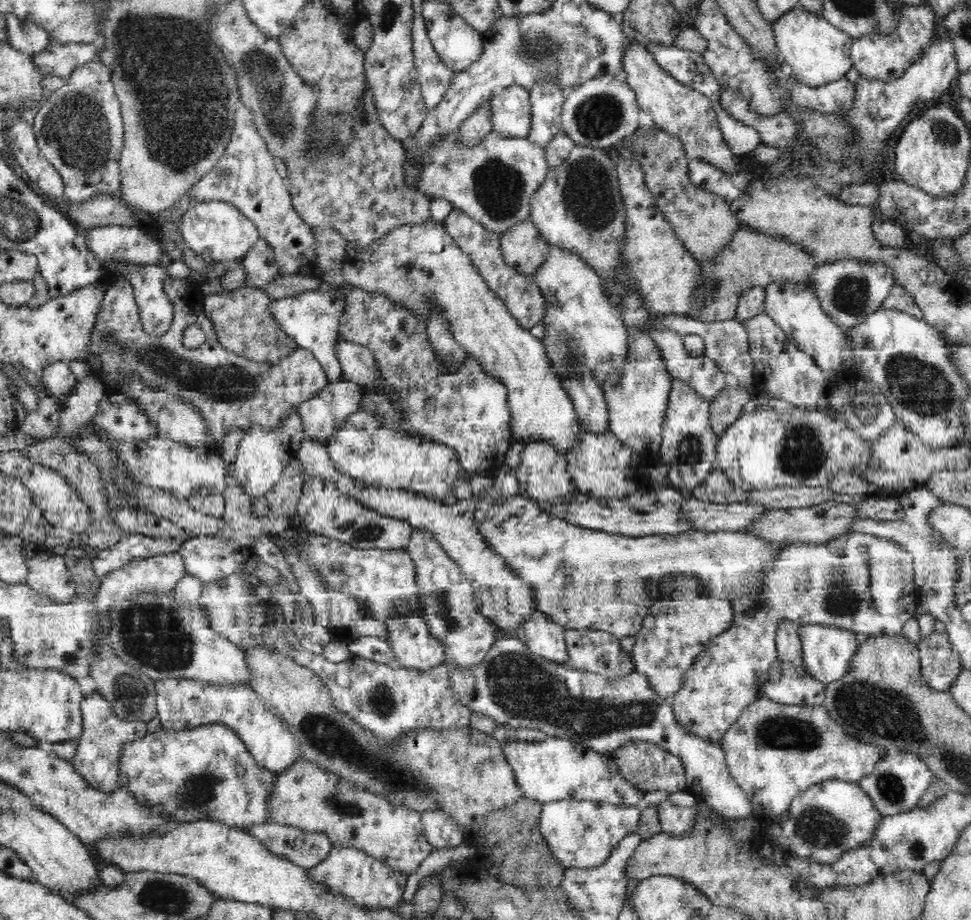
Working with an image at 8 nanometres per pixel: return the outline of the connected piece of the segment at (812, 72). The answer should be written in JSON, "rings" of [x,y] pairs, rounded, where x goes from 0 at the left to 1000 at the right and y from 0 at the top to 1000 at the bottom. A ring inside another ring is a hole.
{"rings":[[[822,5],[807,17],[803,17],[795,29],[804,65],[814,70],[816,83],[827,91],[841,95],[866,87],[878,73],[876,64],[878,41],[855,26],[848,16],[830,12],[826,5]]]}

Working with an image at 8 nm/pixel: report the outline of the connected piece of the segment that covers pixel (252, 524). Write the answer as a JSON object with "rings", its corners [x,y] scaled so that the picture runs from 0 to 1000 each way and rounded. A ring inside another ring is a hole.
{"rings":[[[243,464],[240,465],[239,470],[235,471],[235,474],[231,476],[231,491],[227,495],[230,498],[233,511],[232,511],[232,529],[229,534],[229,540],[231,541],[231,559],[229,564],[231,565],[231,575],[230,578],[234,582],[238,582],[240,586],[247,591],[249,597],[257,596],[261,597],[261,589],[264,585],[269,583],[276,583],[280,586],[283,586],[285,580],[289,577],[296,576],[299,572],[298,565],[295,563],[266,563],[257,557],[260,552],[260,542],[249,525],[243,520],[243,500],[244,500],[244,490],[246,487],[247,477],[250,476],[250,465]]]}

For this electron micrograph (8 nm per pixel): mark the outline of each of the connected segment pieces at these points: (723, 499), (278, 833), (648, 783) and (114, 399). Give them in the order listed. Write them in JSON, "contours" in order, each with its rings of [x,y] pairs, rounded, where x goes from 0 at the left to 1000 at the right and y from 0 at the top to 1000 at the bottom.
{"contours":[[[[737,507],[710,538],[730,547],[754,548],[764,545],[768,535],[757,529],[746,512]]],[[[276,895],[264,898],[255,905],[264,909],[278,925],[295,929],[306,940],[323,943],[341,925],[342,916],[336,905],[317,904],[307,897]]],[[[654,804],[642,807],[635,814],[626,817],[626,821],[636,832],[640,845],[648,850],[653,857],[667,862],[685,859],[688,862],[704,860],[705,837],[702,827],[695,820],[682,814],[674,807]]],[[[110,424],[105,435],[103,435],[96,458],[99,463],[101,462],[103,466],[109,470],[111,478],[117,483],[127,478],[143,479],[165,475],[163,460],[146,445],[143,435],[140,433],[130,433],[126,426],[120,427]]]]}

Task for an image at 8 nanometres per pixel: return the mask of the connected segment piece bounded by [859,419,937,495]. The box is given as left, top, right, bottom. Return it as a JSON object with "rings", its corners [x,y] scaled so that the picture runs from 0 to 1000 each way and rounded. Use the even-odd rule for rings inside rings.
{"rings":[[[922,457],[906,476],[898,482],[898,507],[886,515],[886,520],[902,527],[908,535],[917,532],[917,538],[926,538],[952,529],[956,520],[964,513],[964,488],[952,483],[943,473],[936,470],[935,464],[927,457]]]}

